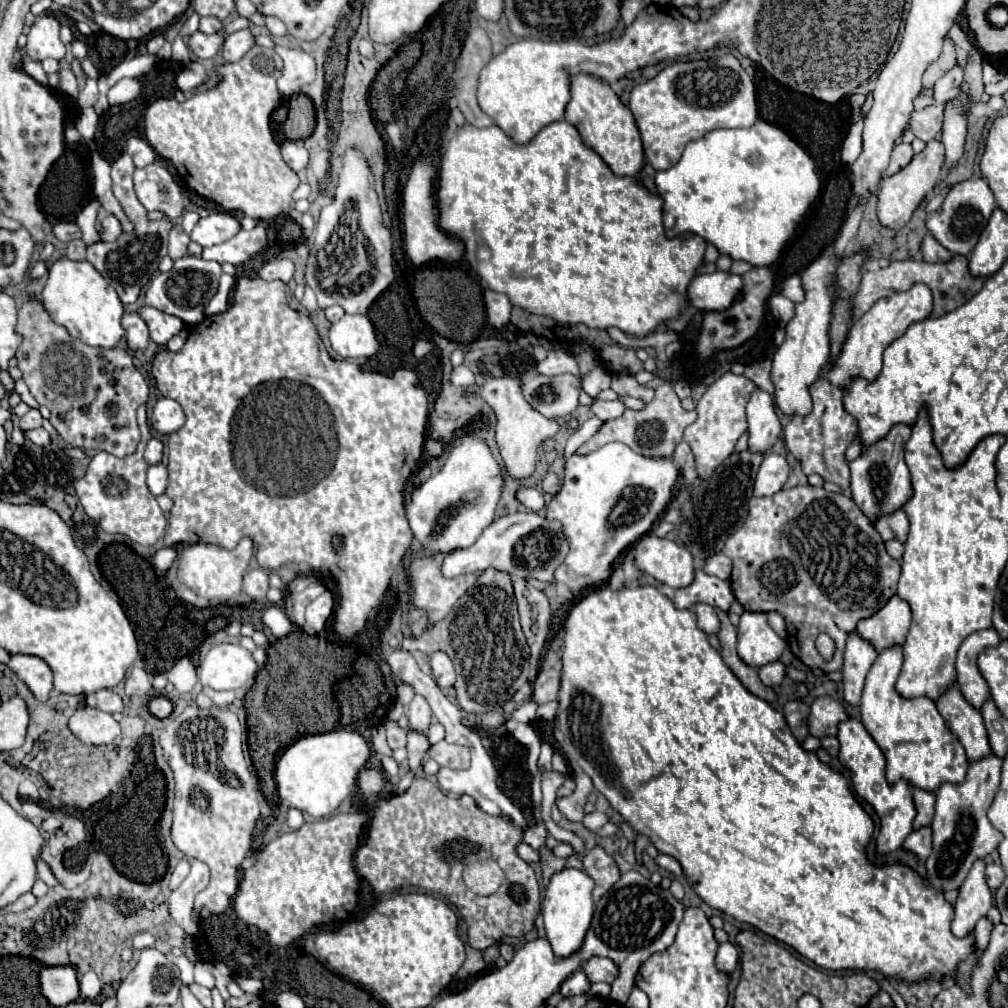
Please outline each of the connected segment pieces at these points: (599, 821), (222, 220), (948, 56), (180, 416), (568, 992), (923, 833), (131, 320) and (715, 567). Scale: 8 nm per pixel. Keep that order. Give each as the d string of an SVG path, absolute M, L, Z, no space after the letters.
M591 812L591 814L587 814L583 820L583 826L587 828L587 830L591 830L591 832L597 832L605 822L607 822L607 816L603 814L603 812Z
M213 212L207 218L201 218L195 230L191 232L191 240L201 246L215 246L239 232L239 220L229 212Z
M947 38L947 40L945 40L945 46L943 46L943 52L941 52L941 56L939 56L939 60L933 62L933 66L929 66L929 70L925 72L923 88L925 88L925 90L933 88L935 82L937 82L945 72L949 72L955 64L957 64L957 54L955 54L953 44L951 44L949 38Z
M159 398L155 408L153 408L151 424L159 434L169 436L169 434L177 432L185 424L183 408L171 398Z
M577 972L573 976L569 976L563 986L561 986L561 994L563 996L577 996L577 994L587 994L591 988L591 982L587 980L585 972Z
M927 826L925 830L911 832L909 838L903 842L903 848L913 852L919 860L925 860L929 856L929 850L931 850L931 828Z
M125 314L121 324L125 328L125 338L127 338L129 350L133 350L133 352L145 350L149 344L149 330L147 330L145 322L141 320L141 316L139 314Z
M711 554L705 562L703 562L703 568L701 568L705 574L711 574L711 576L717 576L721 580L729 580L729 574L731 574L731 560L725 556L725 554Z

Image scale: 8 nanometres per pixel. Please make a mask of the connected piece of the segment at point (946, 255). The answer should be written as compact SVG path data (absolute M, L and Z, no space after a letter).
M925 236L923 244L921 244L921 252L923 252L923 260L929 264L949 262L953 258L953 254L947 248L943 248L933 236Z

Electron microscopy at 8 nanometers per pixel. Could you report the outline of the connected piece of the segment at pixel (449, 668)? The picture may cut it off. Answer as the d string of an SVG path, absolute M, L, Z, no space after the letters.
M445 652L431 654L431 670L433 670L433 678L441 690L447 690L455 684L455 668L453 668L451 658Z

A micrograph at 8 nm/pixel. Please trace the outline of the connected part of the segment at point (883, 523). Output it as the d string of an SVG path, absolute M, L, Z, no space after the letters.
M897 510L897 514L877 518L875 528L881 534L883 542L887 542L887 540L899 540L901 544L905 544L907 532L909 532L909 520L907 520L907 514L903 510Z

